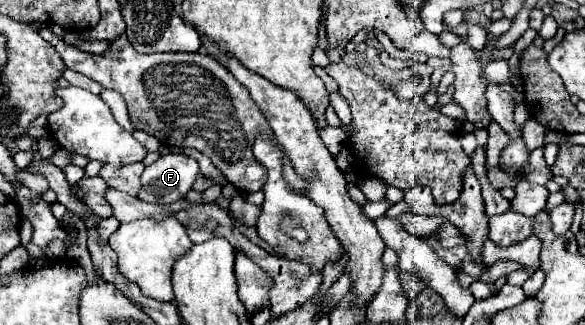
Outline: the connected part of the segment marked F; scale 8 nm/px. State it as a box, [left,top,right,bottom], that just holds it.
[139,155,199,205]

